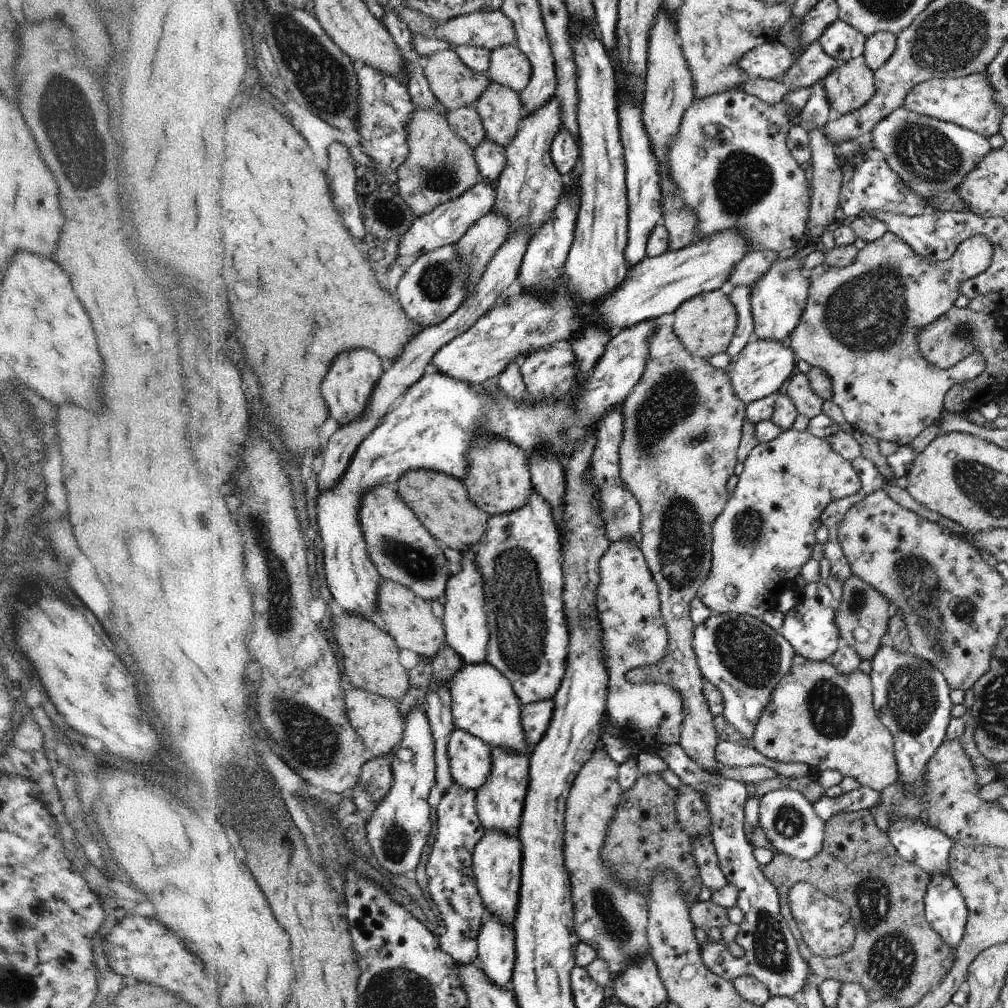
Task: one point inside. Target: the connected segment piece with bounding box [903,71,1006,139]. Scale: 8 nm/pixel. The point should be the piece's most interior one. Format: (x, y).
(970, 102)

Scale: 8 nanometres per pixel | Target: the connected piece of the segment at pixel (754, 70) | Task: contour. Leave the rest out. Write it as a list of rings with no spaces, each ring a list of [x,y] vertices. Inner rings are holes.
[[[778,41],[767,42],[744,54],[738,66],[752,79],[780,80],[795,62],[792,51]]]

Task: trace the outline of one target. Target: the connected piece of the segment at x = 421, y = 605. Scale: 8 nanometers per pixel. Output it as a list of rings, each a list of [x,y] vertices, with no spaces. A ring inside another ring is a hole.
[[[382,580],[378,598],[378,615],[381,623],[396,638],[398,646],[415,651],[424,658],[436,658],[440,650],[446,646],[447,630],[444,619],[434,614],[431,602],[424,600],[408,586],[396,580]]]

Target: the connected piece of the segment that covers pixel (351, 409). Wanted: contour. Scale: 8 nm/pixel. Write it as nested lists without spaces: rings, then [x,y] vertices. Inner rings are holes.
[[[358,349],[351,352],[344,352],[337,358],[334,366],[327,373],[324,381],[324,396],[330,406],[332,417],[342,426],[348,426],[354,420],[360,420],[368,406],[370,400],[380,384],[380,380],[387,374],[390,363],[382,358],[378,352],[370,349]]]

